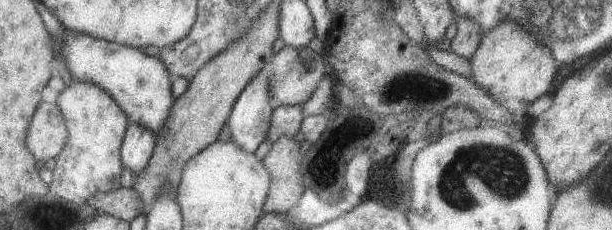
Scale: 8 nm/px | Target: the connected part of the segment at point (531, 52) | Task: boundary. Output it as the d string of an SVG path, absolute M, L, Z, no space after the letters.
M504 19L483 35L481 44L470 59L472 80L478 83L492 98L518 99L532 103L548 88L557 71L553 50L521 27L514 19Z

